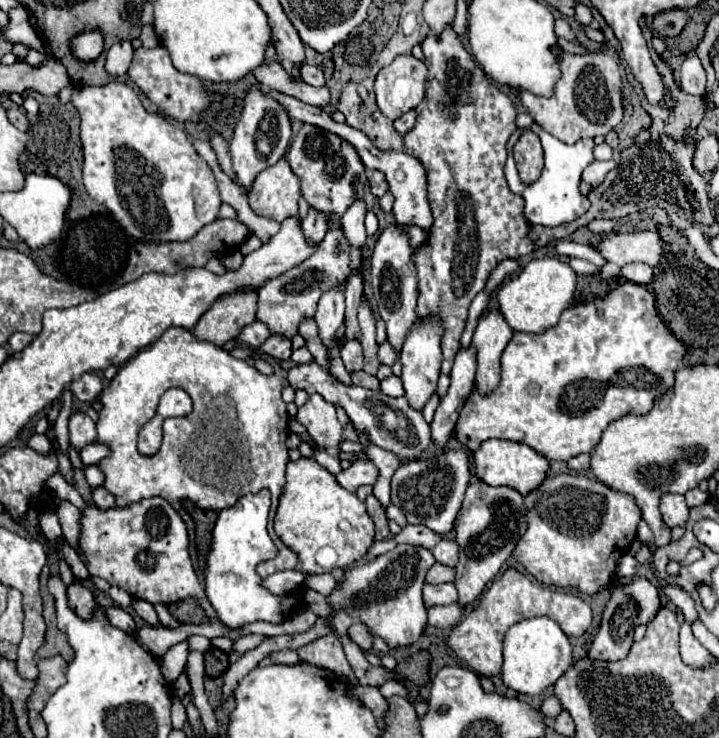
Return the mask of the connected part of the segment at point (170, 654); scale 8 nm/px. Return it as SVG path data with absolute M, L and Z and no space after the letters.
M177 643L173 645L163 657L161 657L161 673L169 683L175 683L177 677L183 673L185 663L187 663L187 643Z

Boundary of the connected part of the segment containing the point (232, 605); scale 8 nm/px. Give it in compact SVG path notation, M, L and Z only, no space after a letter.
M261 489L259 493L243 495L239 503L231 509L219 513L213 543L207 555L207 571L205 571L205 593L219 615L219 621L231 629L239 629L243 625L255 621L267 623L283 623L289 615L303 609L301 593L291 595L271 595L261 587L261 577L255 573L255 567L267 559L273 559L277 547L273 545L267 533L267 515L271 505L271 493Z

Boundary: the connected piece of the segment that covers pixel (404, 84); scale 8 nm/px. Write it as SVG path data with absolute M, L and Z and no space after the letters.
M399 55L375 79L375 97L381 113L391 121L415 109L425 97L427 67L411 55Z

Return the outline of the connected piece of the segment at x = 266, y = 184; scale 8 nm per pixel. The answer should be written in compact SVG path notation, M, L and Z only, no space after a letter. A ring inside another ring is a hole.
M279 159L275 165L257 175L249 191L249 205L257 215L283 221L299 215L299 197L299 179L293 175L289 163Z

